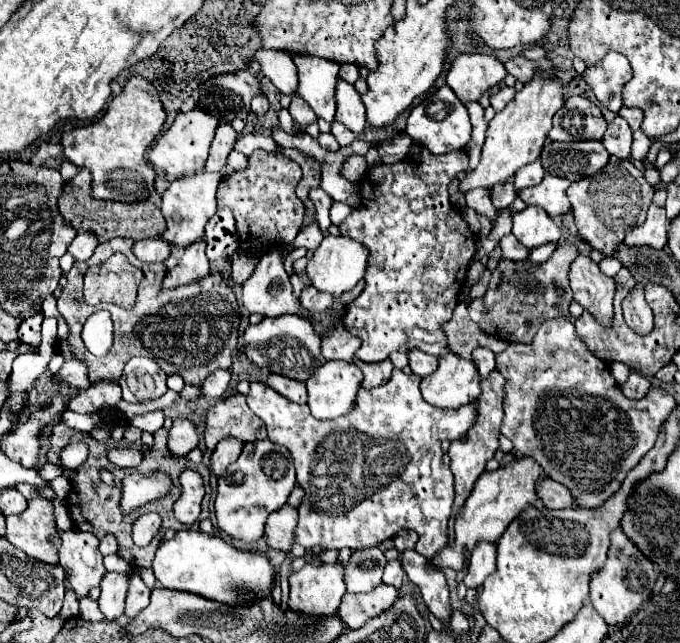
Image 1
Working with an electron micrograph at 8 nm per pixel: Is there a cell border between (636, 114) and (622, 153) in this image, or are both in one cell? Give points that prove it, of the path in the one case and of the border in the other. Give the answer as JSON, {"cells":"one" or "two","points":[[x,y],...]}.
{"cells":"two","points":[[618,114],[621,117],[623,117],[623,119],[626,119],[629,122],[629,125],[631,126],[631,129],[634,132]]}

